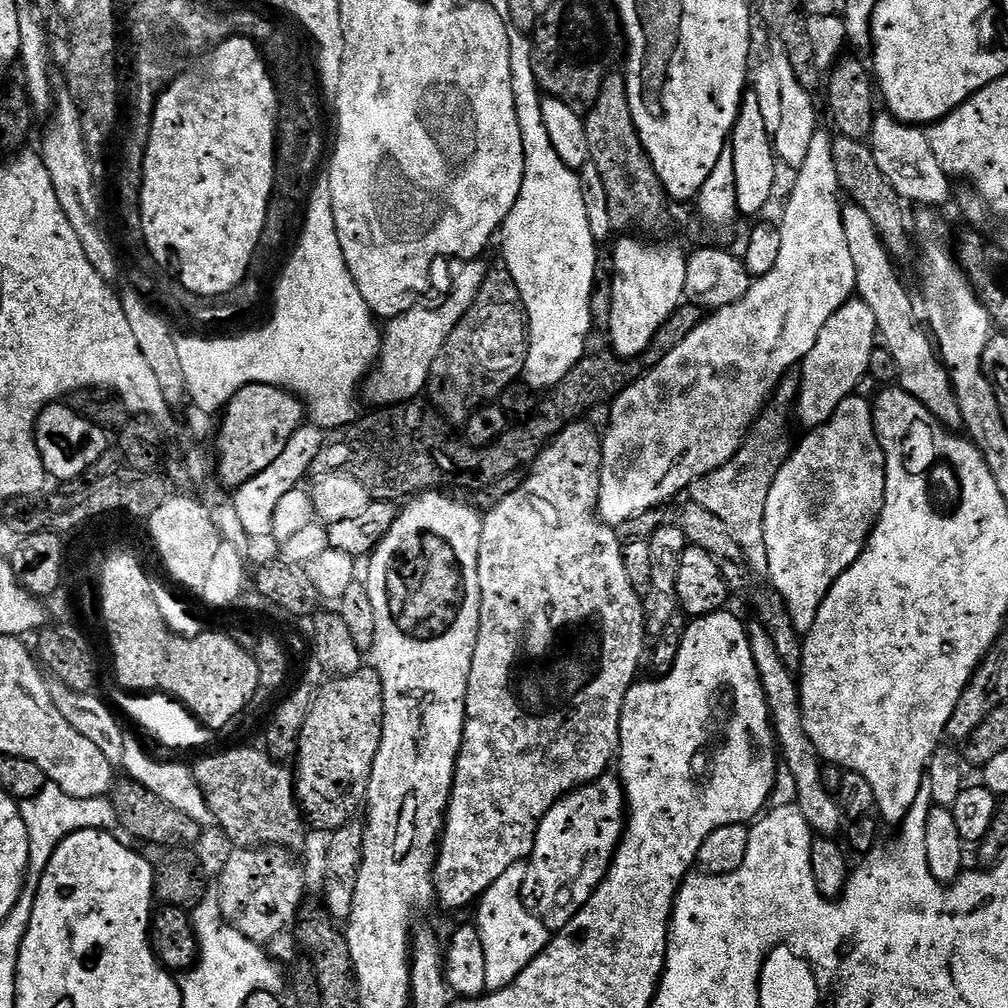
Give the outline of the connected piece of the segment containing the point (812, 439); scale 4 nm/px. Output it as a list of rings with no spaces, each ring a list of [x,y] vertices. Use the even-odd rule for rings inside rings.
[[[860,394],[847,396],[842,402],[842,406],[838,406],[838,410],[834,410],[834,414],[825,424],[819,424],[818,427],[811,429],[807,435],[808,437],[801,444],[799,441],[793,447],[792,454],[782,466],[782,470],[778,470],[778,478],[774,478],[774,486],[770,486],[770,498],[766,498],[766,518],[764,519],[766,558],[768,559],[766,576],[767,579],[772,579],[770,584],[774,591],[782,594],[782,598],[786,602],[786,610],[790,610],[790,619],[794,621],[794,626],[802,634],[806,634],[814,626],[814,622],[818,618],[818,610],[837,578],[864,552],[864,545],[868,543],[868,537],[871,536],[876,521],[880,518],[880,511],[886,498],[886,458],[876,433],[874,418],[872,417],[872,404],[869,401],[864,401]]]

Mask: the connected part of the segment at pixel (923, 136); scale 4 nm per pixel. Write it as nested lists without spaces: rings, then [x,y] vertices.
[[[881,111],[876,116],[876,121],[872,127],[870,147],[874,154],[874,162],[878,162],[878,170],[882,170],[882,174],[886,174],[886,182],[890,182],[890,186],[894,186],[901,201],[913,200],[914,203],[920,204],[916,206],[940,206],[936,204],[944,204],[950,200],[954,192],[953,181],[946,174],[946,170],[942,170],[938,158],[934,158],[934,150],[930,150],[928,134],[923,127],[915,124],[903,124],[891,112]]]

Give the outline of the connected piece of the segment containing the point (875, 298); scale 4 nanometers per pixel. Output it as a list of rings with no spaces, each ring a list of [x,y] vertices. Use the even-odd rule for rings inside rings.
[[[848,202],[842,208],[842,226],[846,230],[846,246],[850,246],[850,259],[854,261],[856,292],[859,299],[874,310],[879,339],[894,354],[898,362],[898,384],[909,392],[926,410],[930,410],[933,421],[939,422],[949,430],[956,430],[964,423],[960,407],[956,401],[956,392],[948,379],[948,370],[944,367],[929,333],[916,325],[916,312],[912,309],[912,296],[904,289],[900,281],[897,265],[892,255],[884,249],[870,214],[862,206]]]

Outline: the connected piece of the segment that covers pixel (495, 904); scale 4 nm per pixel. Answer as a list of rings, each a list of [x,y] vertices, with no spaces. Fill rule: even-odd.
[[[523,860],[514,862],[494,886],[490,886],[475,905],[476,920],[474,926],[482,938],[482,954],[486,954],[486,989],[488,992],[500,992],[510,986],[542,954],[548,944],[550,933],[548,927],[541,922],[526,906],[520,897],[522,882],[526,882],[527,863]]]

